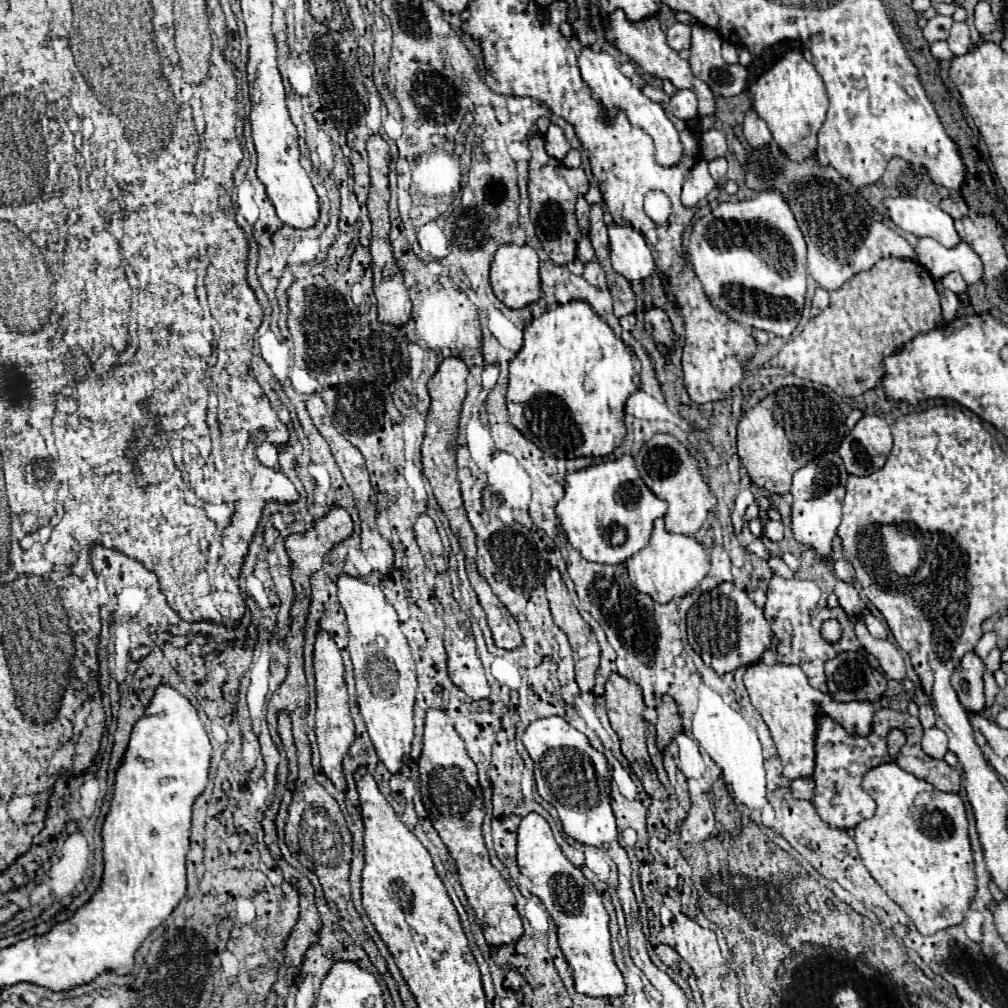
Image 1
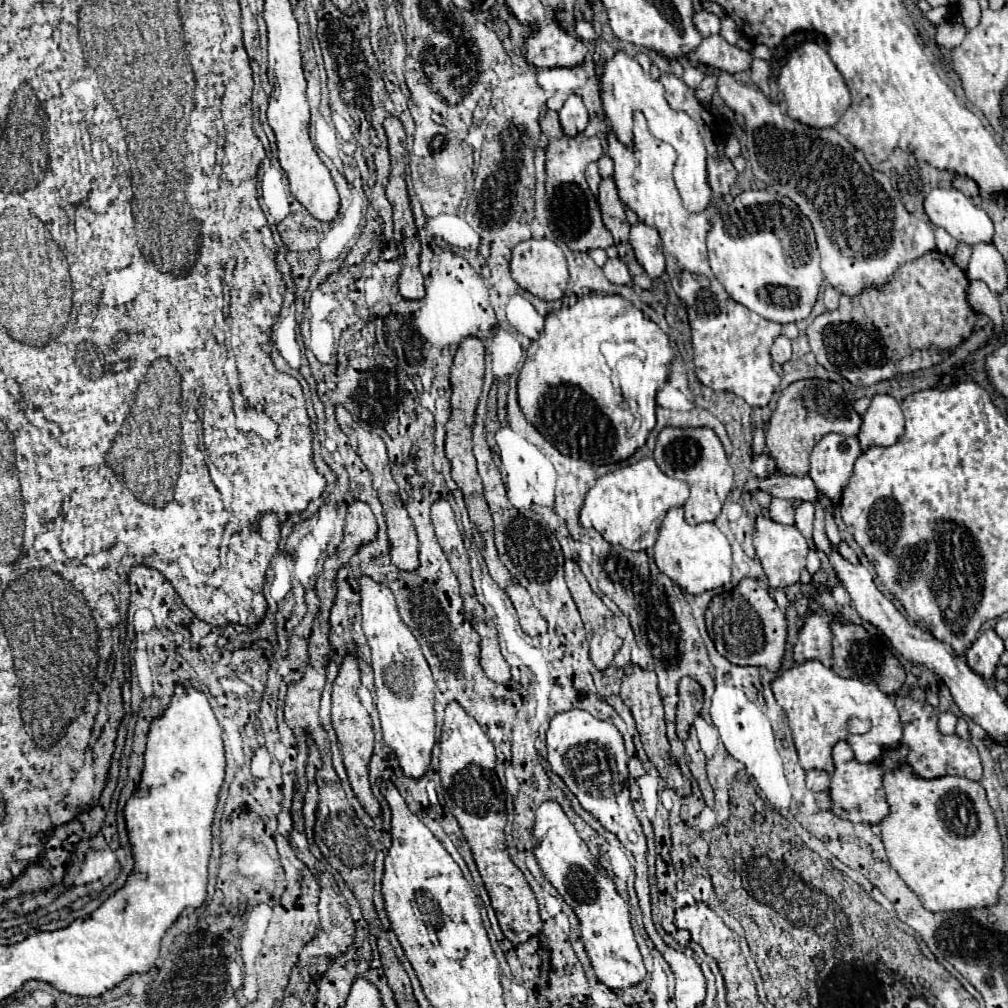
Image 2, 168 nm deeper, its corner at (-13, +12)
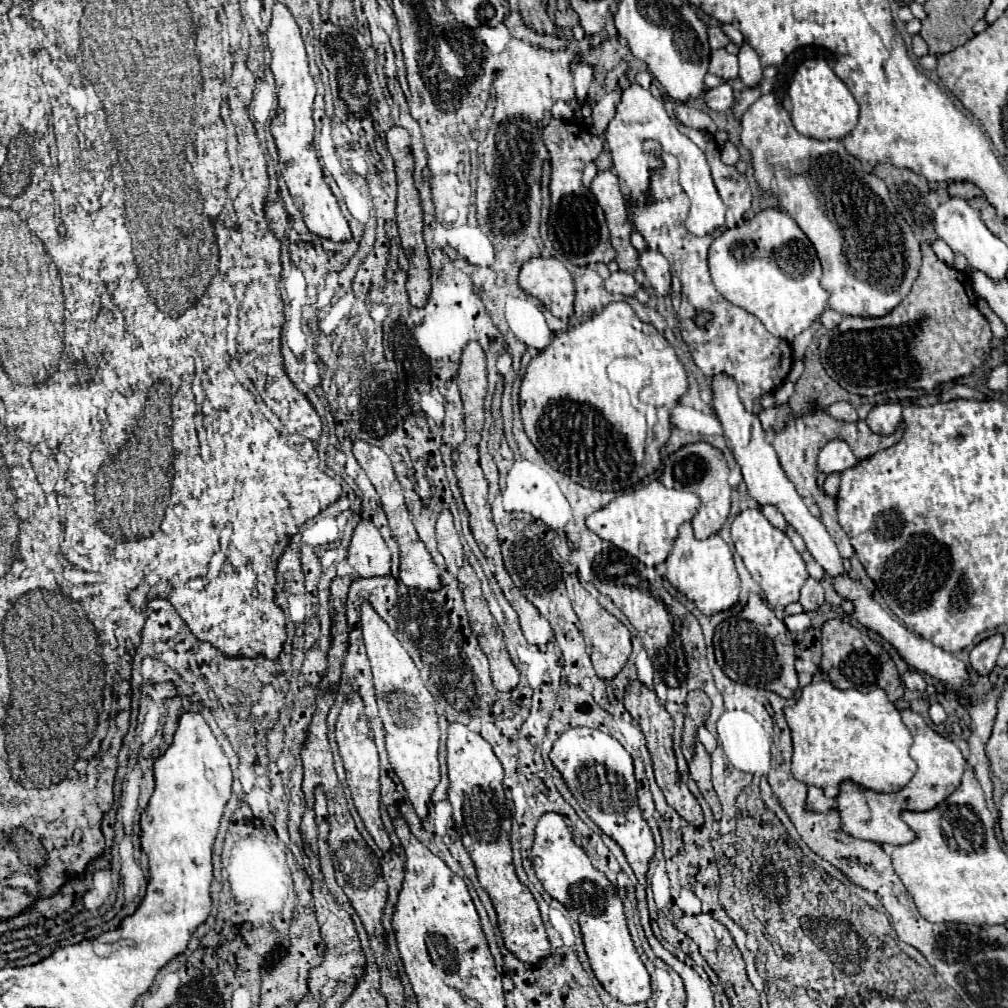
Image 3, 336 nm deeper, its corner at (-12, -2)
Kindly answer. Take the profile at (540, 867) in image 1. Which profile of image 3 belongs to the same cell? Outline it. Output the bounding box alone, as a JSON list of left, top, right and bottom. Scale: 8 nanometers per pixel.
[532,812,652,1004]

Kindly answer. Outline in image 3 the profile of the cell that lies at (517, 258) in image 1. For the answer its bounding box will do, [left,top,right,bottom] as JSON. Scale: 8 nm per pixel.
[518,260,574,320]

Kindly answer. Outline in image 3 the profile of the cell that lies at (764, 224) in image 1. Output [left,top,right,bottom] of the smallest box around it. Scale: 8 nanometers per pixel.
[708,210,828,342]

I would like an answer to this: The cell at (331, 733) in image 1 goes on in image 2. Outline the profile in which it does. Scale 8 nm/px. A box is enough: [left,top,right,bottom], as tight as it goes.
[331,654,381,818]

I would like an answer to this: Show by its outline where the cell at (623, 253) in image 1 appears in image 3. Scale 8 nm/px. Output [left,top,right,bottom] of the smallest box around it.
[640,250,670,296]

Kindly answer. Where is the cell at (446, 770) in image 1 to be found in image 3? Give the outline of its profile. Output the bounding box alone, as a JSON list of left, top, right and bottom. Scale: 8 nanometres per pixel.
[448,724,550,964]

